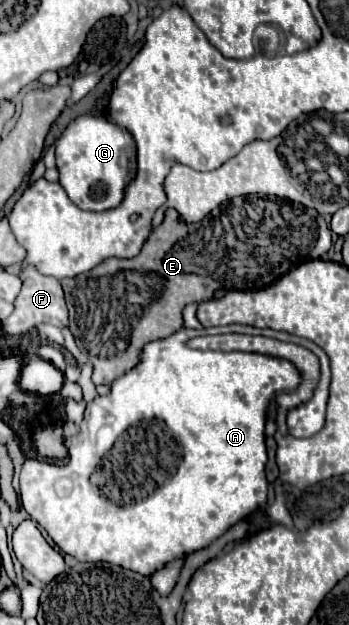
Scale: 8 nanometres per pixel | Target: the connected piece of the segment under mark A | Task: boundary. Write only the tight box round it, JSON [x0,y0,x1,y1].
[19,329,299,577]

